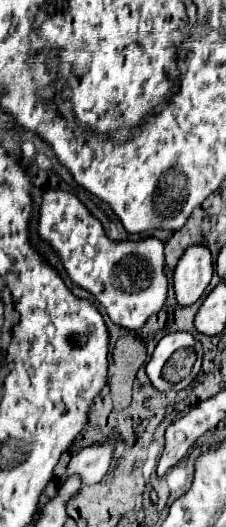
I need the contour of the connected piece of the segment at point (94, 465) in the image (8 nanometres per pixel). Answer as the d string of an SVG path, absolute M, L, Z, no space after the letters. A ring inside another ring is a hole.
M113 441L101 443L101 445L97 443L97 445L85 447L83 451L75 453L65 471L65 479L69 479L71 475L79 475L83 487L99 483L109 469L111 447L113 447Z

